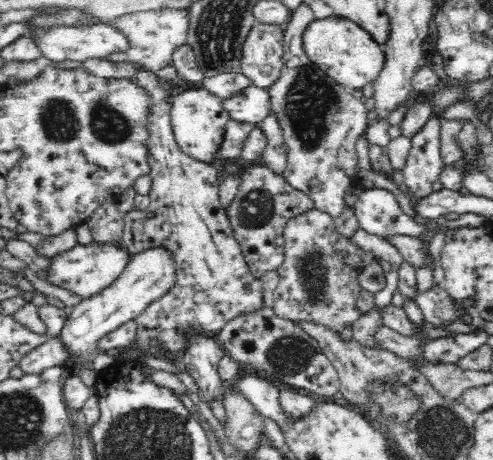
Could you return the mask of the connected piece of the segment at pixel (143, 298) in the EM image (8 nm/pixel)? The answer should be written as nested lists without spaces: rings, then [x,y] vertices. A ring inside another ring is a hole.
[[[152,246],[132,255],[124,272],[108,287],[97,295],[83,301],[68,311],[67,321],[61,339],[74,353],[69,363],[86,366],[96,357],[98,338],[116,330],[118,326],[134,321],[152,303],[156,303],[177,285],[177,260],[171,248]]]

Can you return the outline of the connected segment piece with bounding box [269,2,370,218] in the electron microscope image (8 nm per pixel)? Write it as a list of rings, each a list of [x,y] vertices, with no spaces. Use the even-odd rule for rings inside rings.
[[[304,2],[292,13],[290,20],[285,24],[284,38],[283,38],[283,61],[285,64],[282,66],[279,78],[269,87],[269,106],[271,107],[270,113],[274,116],[277,124],[280,126],[280,129],[283,133],[283,140],[285,148],[286,148],[286,156],[287,156],[287,167],[283,172],[283,177],[288,181],[290,186],[297,188],[298,190],[302,190],[310,196],[312,201],[314,201],[315,211],[320,209],[324,212],[330,213],[332,217],[337,218],[343,211],[346,203],[346,193],[347,189],[354,184],[356,181],[357,172],[358,172],[358,154],[356,151],[356,143],[358,139],[366,133],[368,125],[367,113],[370,111],[370,104],[365,100],[358,100],[358,98],[354,98],[348,88],[341,86],[334,80],[334,78],[330,77],[326,71],[322,72],[321,69],[310,61],[310,57],[307,55],[307,52],[304,48],[303,36],[305,35],[306,28],[309,27],[310,23],[313,23],[316,20],[314,17],[314,13],[312,13],[312,9],[308,7]]]

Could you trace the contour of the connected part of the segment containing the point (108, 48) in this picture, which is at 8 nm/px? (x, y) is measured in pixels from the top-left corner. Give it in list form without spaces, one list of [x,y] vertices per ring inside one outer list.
[[[98,23],[87,27],[74,27],[64,28],[56,27],[47,30],[41,34],[41,39],[36,42],[40,47],[42,54],[48,61],[61,62],[65,60],[70,61],[84,61],[88,58],[106,58],[110,54],[116,54],[116,52],[126,52],[129,49],[129,38],[119,28],[116,28],[114,24]]]

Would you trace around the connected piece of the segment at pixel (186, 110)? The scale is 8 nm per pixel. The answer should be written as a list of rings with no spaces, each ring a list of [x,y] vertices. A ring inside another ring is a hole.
[[[201,86],[171,96],[170,104],[170,123],[178,147],[196,160],[211,163],[222,143],[227,122],[231,121],[228,112],[224,109],[224,101],[208,91],[206,86]]]

